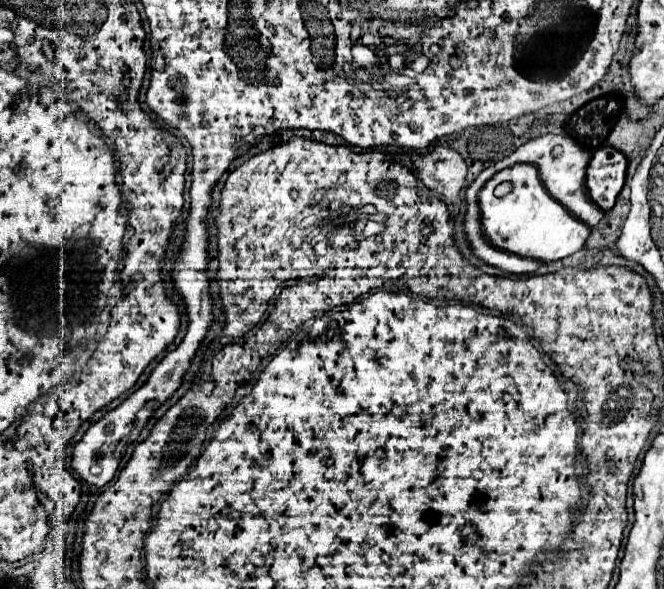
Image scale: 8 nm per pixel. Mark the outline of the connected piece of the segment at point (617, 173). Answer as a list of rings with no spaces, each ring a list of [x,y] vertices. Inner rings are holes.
[[[606,146],[592,154],[590,166],[586,170],[586,190],[602,210],[610,210],[616,202],[618,192],[626,178],[626,156],[618,150]]]

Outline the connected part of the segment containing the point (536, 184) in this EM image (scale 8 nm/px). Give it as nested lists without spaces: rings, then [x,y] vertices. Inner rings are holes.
[[[516,164],[512,168],[504,168],[502,172],[494,174],[478,192],[478,206],[480,206],[482,234],[494,248],[524,258],[532,258],[542,264],[562,260],[578,252],[580,248],[584,248],[584,242],[590,236],[590,228],[584,222],[576,220],[560,202],[556,202],[546,192],[546,188],[538,178],[536,166],[532,164]],[[502,182],[510,182],[512,192],[508,192],[502,198],[496,198],[494,188]]]

